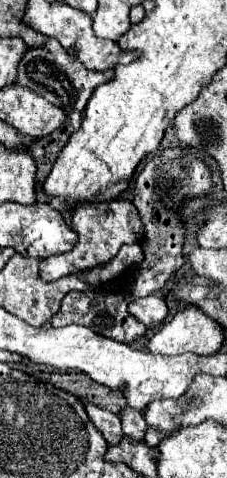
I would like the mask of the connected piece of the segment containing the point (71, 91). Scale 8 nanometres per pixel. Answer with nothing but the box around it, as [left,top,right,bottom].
[17,38,111,114]

